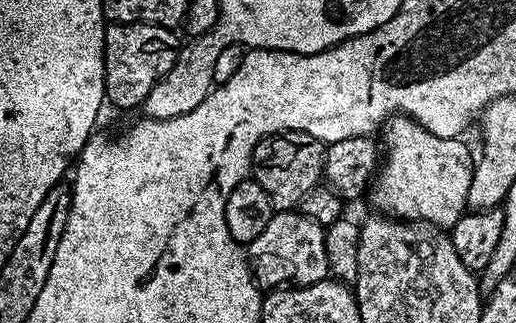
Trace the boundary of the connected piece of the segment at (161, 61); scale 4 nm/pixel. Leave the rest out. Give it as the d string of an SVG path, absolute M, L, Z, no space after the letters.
M112 23L104 30L104 95L109 106L117 105L120 109L132 109L135 107L143 106L146 95L150 95L150 91L154 91L154 83L158 83L161 79L168 74L170 67L174 67L176 62L176 55L180 52L182 45L181 42L176 42L177 34L170 29L164 29L161 25L122 25L119 23Z

